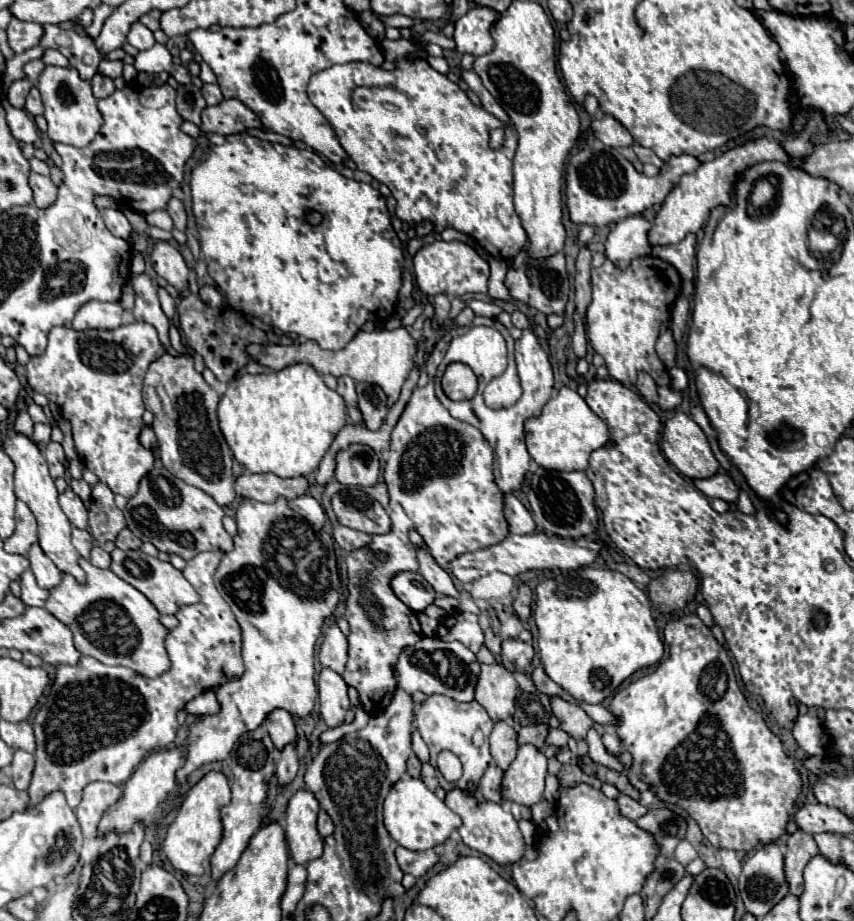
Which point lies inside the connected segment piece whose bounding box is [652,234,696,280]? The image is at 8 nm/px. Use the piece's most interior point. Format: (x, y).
(681, 255)

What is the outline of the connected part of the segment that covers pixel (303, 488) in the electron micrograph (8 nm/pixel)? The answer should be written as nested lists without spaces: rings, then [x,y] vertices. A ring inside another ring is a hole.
[[[244,472],[234,480],[236,496],[250,498],[258,502],[274,502],[278,496],[294,500],[302,494],[308,494],[306,478],[280,478],[276,474],[252,474]]]

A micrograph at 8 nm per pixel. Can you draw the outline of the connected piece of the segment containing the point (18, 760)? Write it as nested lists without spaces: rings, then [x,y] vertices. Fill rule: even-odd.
[[[16,750],[12,760],[12,782],[18,790],[26,790],[30,786],[32,770],[34,770],[34,756],[24,750]]]

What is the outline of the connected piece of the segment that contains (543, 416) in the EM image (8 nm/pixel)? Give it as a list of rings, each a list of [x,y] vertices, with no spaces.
[[[570,388],[558,390],[558,394],[544,404],[538,416],[532,416],[524,422],[524,436],[532,460],[540,468],[558,472],[586,470],[590,452],[604,446],[610,438],[604,422],[588,408],[584,398],[580,398],[578,392]]]

